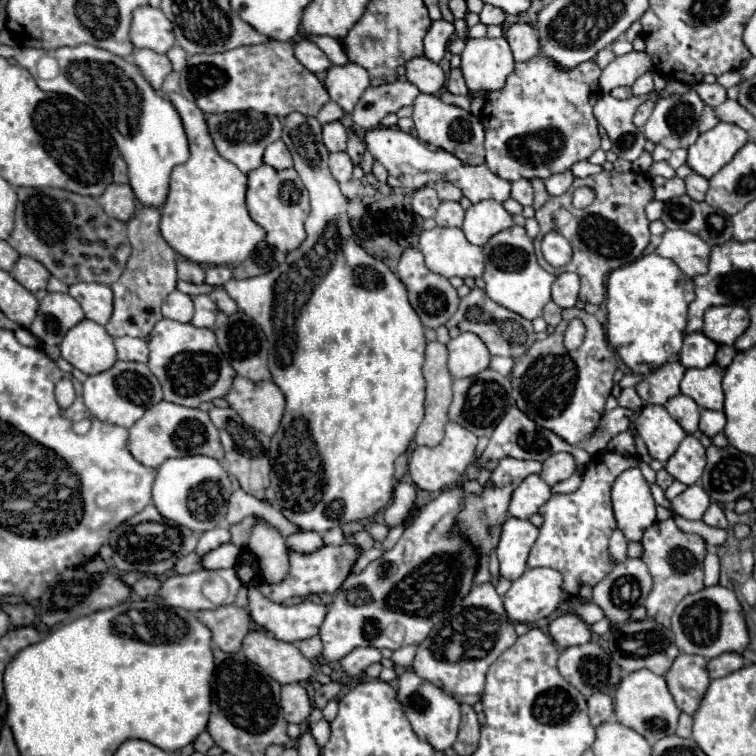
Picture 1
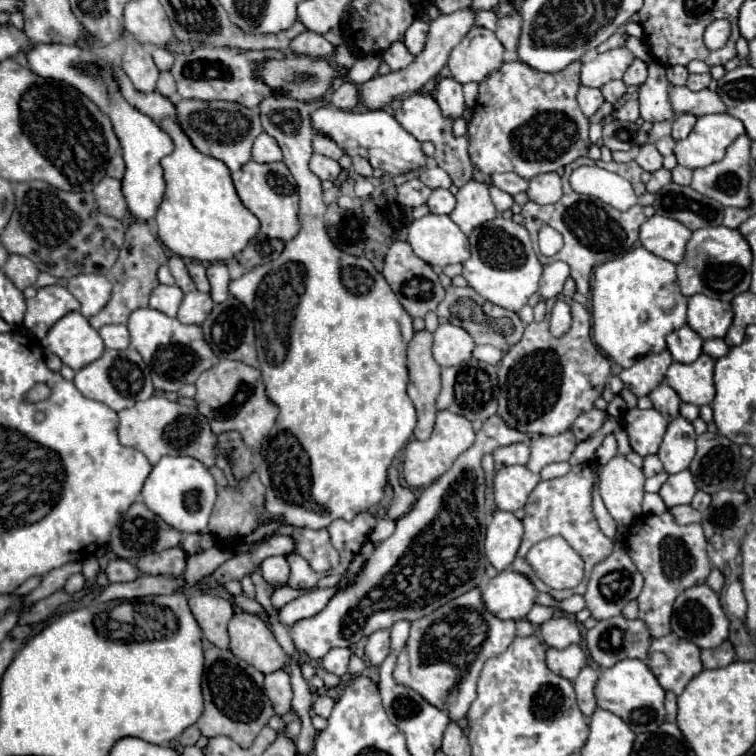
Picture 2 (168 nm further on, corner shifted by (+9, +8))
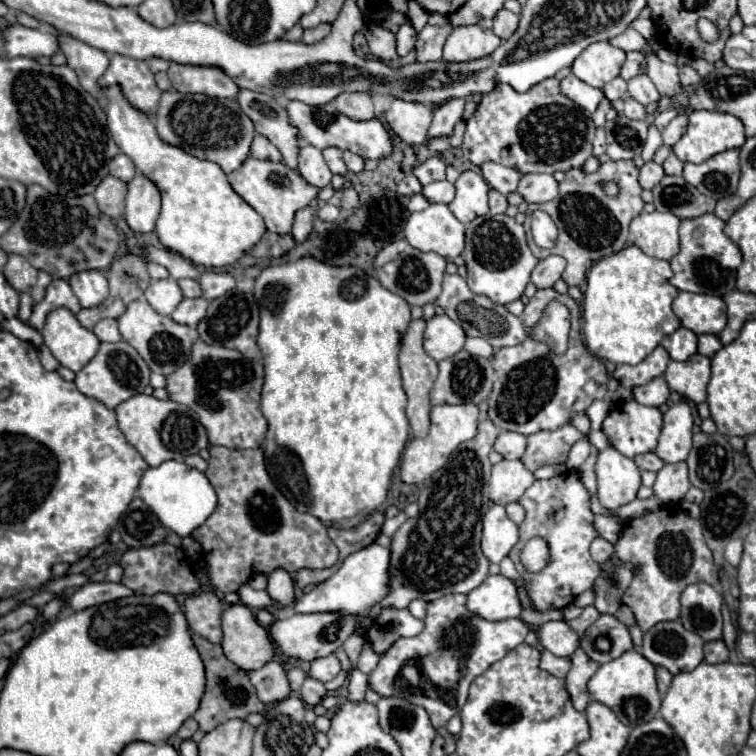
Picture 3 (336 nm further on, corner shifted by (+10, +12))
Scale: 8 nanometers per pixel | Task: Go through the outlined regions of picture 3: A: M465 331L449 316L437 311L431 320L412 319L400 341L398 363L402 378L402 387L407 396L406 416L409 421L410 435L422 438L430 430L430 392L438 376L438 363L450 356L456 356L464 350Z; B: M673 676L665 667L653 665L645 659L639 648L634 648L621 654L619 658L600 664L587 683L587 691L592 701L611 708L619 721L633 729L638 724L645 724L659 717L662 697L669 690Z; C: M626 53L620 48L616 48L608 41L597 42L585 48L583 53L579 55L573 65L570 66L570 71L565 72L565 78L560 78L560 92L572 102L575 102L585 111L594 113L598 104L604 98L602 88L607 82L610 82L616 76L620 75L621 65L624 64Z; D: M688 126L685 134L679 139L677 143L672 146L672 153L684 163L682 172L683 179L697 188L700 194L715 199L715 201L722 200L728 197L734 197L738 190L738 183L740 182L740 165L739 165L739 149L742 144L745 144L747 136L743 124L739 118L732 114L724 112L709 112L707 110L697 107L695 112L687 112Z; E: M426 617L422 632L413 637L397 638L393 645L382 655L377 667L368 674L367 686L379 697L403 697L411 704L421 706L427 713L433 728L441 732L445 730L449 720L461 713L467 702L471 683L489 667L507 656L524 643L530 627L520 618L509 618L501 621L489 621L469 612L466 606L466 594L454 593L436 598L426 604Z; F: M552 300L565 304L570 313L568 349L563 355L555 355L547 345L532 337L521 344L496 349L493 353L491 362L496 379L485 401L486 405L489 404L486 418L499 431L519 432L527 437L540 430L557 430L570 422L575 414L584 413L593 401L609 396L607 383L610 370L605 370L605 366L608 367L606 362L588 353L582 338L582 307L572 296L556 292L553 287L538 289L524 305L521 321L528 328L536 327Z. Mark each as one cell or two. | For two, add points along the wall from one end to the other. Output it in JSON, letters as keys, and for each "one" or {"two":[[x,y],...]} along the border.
{"A":{"two":[[426,321],[422,347],[428,355],[438,362]]},"B":{"two":[[656,665],[655,681],[657,691],[662,696]]},"C":{"two":[[570,71],[582,81],[601,89]]},"D":{"two":[[738,149],[732,148],[715,153],[698,163],[684,163]]},"E":"one","F":"one"}

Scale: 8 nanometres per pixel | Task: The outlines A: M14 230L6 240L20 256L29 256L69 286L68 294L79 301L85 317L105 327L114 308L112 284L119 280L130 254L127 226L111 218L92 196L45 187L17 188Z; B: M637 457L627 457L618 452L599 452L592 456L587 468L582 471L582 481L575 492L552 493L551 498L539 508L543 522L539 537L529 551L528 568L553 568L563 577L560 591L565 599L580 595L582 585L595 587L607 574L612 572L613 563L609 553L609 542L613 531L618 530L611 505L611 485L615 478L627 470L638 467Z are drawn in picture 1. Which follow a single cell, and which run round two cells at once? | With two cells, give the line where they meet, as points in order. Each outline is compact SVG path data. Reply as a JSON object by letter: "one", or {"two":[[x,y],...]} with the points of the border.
{"A":{"two":[[109,286],[106,283],[99,282],[78,282],[73,283],[69,287]]},"B":"one"}

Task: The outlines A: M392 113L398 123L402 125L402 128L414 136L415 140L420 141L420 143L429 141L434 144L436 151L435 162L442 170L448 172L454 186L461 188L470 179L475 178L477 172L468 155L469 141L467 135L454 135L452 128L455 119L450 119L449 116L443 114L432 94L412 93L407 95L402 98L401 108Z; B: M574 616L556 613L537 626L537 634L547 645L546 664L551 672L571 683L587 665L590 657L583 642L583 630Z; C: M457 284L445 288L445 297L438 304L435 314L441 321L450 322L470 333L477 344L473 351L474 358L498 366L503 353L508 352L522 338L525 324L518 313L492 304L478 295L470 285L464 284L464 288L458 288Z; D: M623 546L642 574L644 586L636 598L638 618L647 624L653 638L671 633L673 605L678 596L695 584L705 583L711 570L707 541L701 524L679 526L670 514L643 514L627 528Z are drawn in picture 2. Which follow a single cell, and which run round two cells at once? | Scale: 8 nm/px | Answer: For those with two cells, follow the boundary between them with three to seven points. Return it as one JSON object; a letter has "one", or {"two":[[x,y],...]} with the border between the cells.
{"A":"one","B":{"two":[[581,644],[576,642],[562,648],[547,647]]},"C":{"two":[[477,345],[494,345],[503,352]]},"D":"one"}

